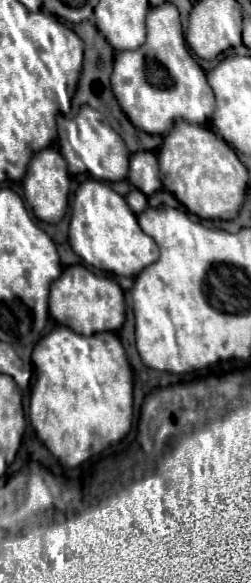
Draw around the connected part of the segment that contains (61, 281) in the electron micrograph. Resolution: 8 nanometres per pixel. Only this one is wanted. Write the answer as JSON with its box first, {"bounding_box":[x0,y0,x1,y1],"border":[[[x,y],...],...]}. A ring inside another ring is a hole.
{"bounding_box":[50,265,124,335],"border":[[[70,265],[52,283],[50,289],[50,315],[80,335],[92,335],[98,331],[118,331],[124,325],[124,293],[118,283],[96,277],[82,265]]]}

